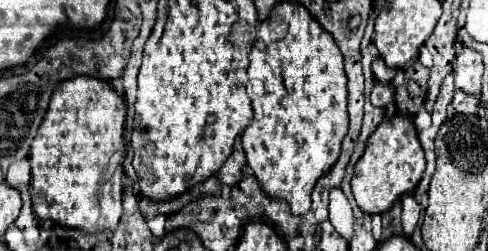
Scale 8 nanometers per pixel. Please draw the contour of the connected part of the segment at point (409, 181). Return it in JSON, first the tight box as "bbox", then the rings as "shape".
{"bbox":[352,116,424,214],"shape":[[[394,116],[392,120],[384,120],[366,142],[366,150],[362,158],[354,166],[352,176],[352,194],[356,204],[366,214],[386,212],[402,194],[412,192],[422,174],[424,174],[424,150],[418,140],[418,132],[410,120],[410,116]]]}

